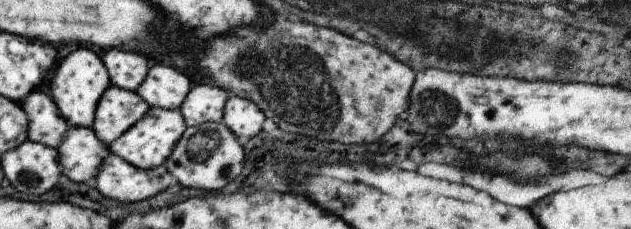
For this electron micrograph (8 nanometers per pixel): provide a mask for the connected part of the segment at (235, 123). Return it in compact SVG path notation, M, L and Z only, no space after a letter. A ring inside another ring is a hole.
M232 94L224 107L224 123L237 137L255 137L263 129L265 115L254 101Z

